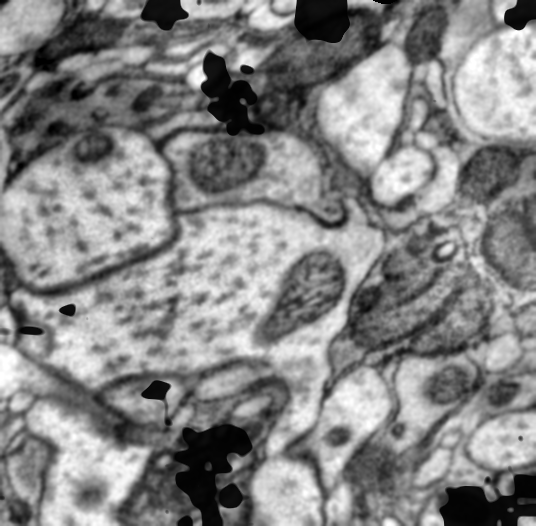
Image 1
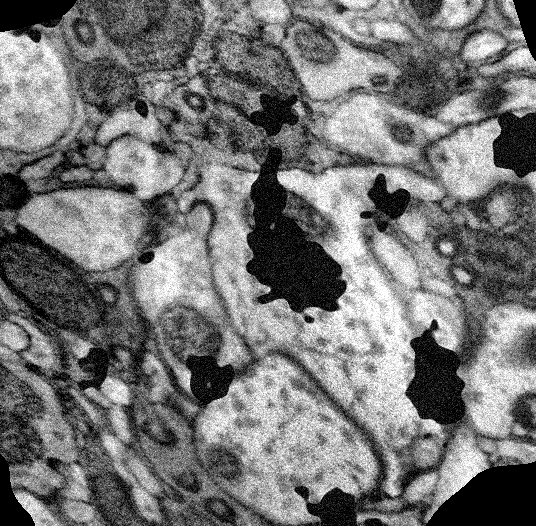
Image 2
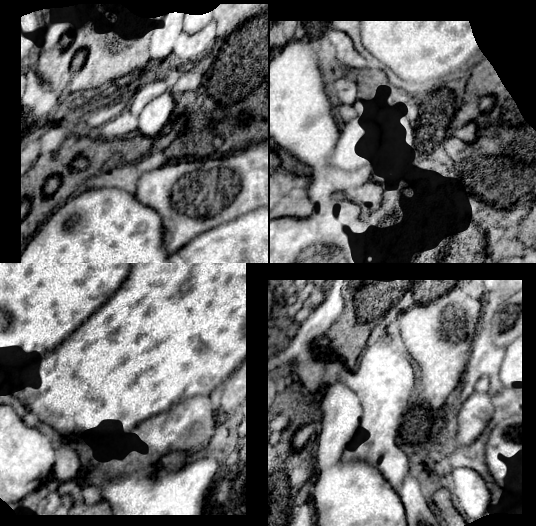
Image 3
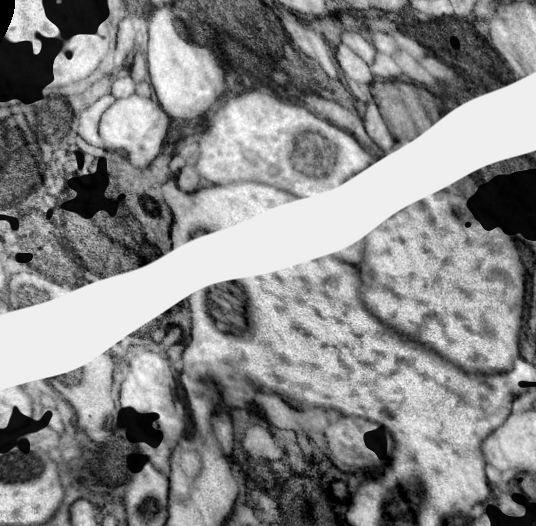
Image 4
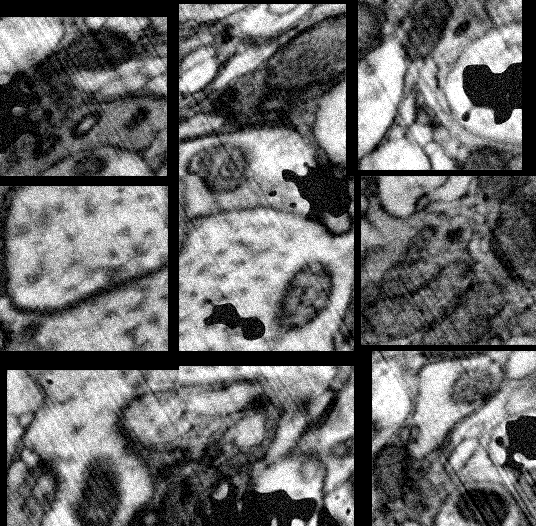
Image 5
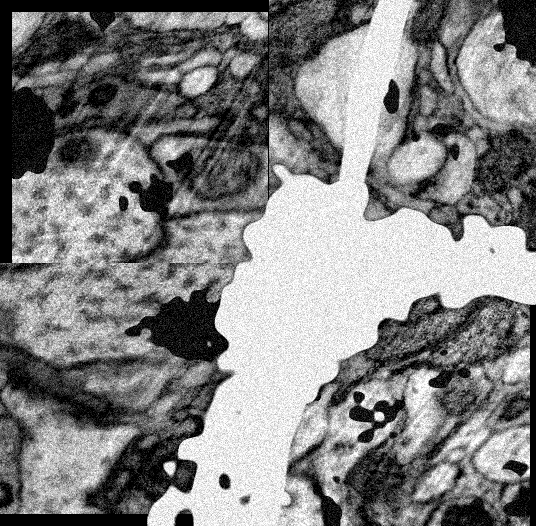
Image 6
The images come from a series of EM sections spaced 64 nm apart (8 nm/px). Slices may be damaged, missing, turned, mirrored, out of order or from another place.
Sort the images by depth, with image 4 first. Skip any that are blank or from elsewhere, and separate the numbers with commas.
4, 5, 2, 1, 6, 3

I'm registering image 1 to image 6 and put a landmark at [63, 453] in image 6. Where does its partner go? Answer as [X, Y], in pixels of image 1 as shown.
[85, 470]

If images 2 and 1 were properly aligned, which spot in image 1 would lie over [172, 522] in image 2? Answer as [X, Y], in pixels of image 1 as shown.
[61, 80]

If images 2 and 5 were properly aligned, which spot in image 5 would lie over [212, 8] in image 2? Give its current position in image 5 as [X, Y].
[529, 296]

